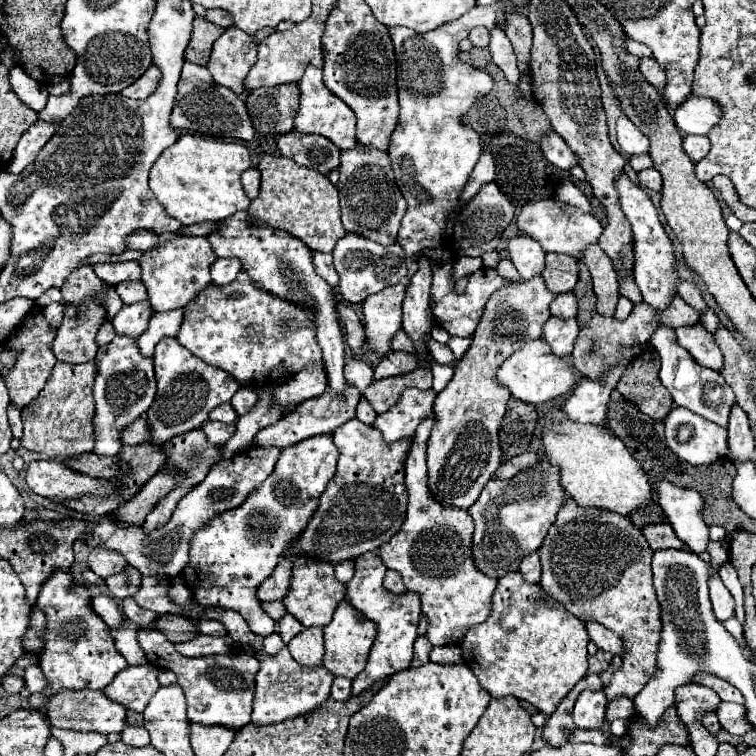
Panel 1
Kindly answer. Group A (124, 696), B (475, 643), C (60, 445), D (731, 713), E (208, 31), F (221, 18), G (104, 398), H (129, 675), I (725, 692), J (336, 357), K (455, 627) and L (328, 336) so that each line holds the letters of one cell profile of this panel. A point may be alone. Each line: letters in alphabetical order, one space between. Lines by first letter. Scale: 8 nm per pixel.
A H
B
C
D
E
F
G
I
J L
K

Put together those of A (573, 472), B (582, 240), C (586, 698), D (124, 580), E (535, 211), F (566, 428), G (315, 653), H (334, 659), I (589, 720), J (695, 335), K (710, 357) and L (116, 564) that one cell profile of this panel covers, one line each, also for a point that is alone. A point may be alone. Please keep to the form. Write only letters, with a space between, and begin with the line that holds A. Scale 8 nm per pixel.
A F
B E
C I
D
G
H
J K
L

